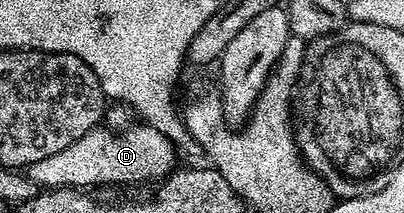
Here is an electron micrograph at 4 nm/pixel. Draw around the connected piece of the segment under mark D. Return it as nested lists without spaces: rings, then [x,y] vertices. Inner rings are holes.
[[[137,122],[120,130],[114,130],[108,126],[92,128],[87,134],[83,134],[83,138],[75,138],[75,142],[71,142],[71,146],[59,150],[59,154],[50,154],[48,158],[43,158],[41,161],[29,165],[27,175],[32,184],[36,184],[43,190],[51,188],[97,190],[93,188],[99,187],[100,184],[139,184],[143,180],[160,182],[174,171],[178,164],[179,153],[173,141],[163,134],[159,134],[159,130],[155,130],[150,124]]]

